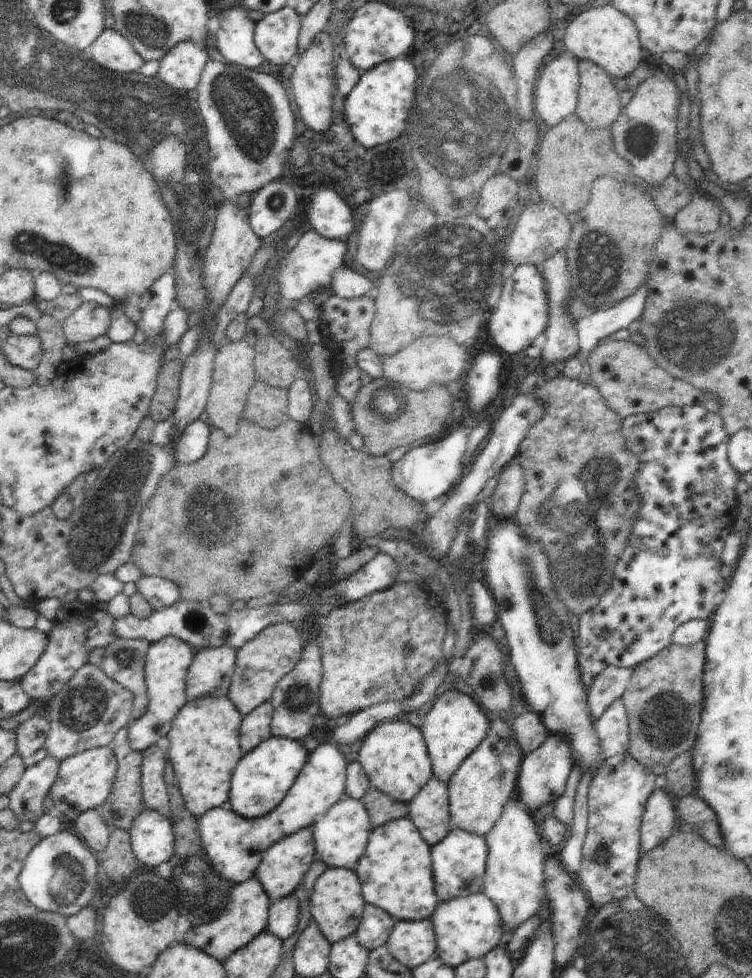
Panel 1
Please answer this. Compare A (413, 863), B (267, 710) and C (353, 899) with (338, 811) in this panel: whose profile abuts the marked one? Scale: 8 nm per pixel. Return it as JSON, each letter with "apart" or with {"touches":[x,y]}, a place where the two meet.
{"A":{"touches":[362,850]},"B":"apart","C":{"touches":[341,866]}}

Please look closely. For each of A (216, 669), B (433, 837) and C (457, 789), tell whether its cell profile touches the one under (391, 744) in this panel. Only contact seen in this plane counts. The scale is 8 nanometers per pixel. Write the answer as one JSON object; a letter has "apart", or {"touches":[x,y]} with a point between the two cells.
{"A":"apart","B":{"touches":[420,789]},"C":"apart"}

